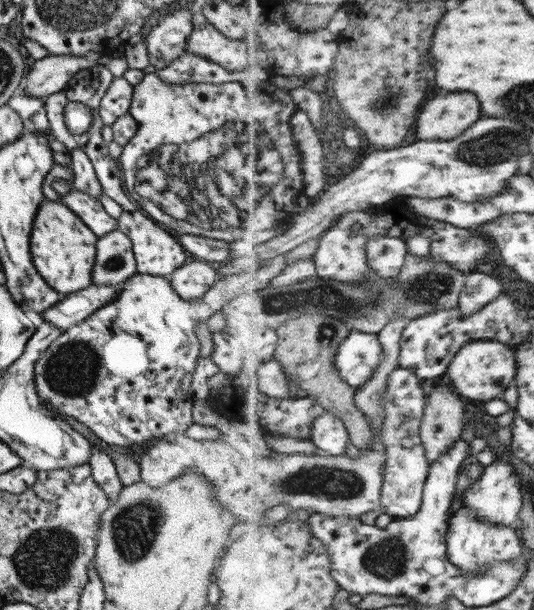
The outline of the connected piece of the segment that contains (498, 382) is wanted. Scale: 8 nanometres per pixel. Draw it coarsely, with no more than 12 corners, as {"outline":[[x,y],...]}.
{"outline":[[475,339],[447,369],[471,401],[499,399],[515,384],[511,346]]}

